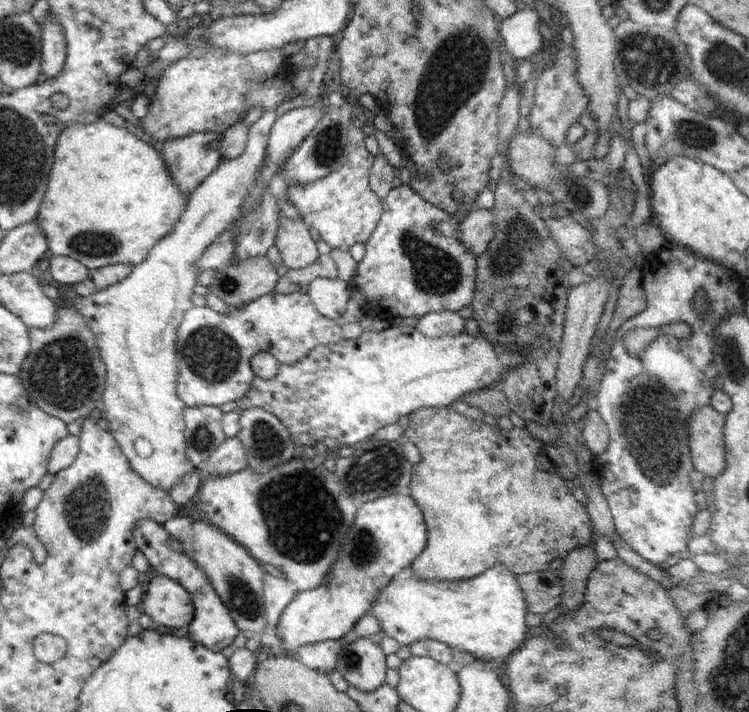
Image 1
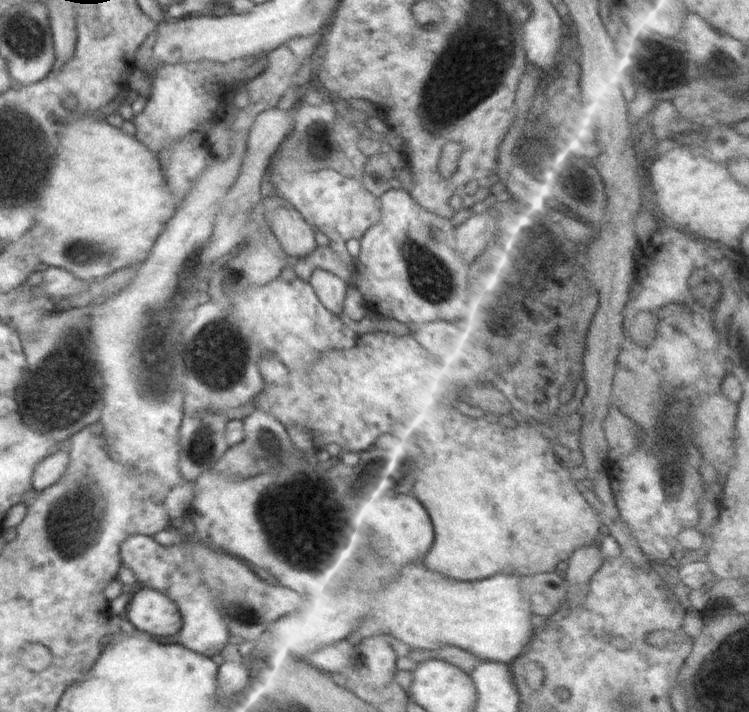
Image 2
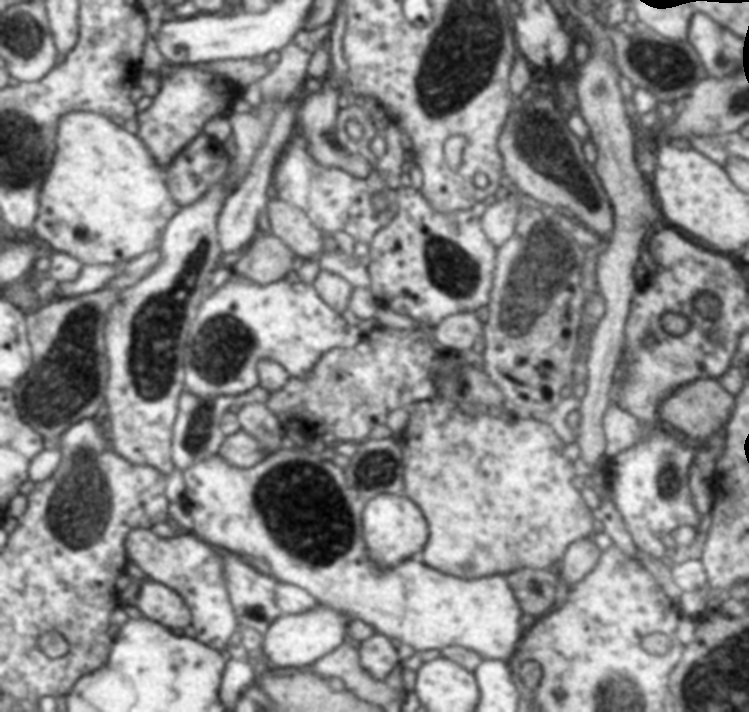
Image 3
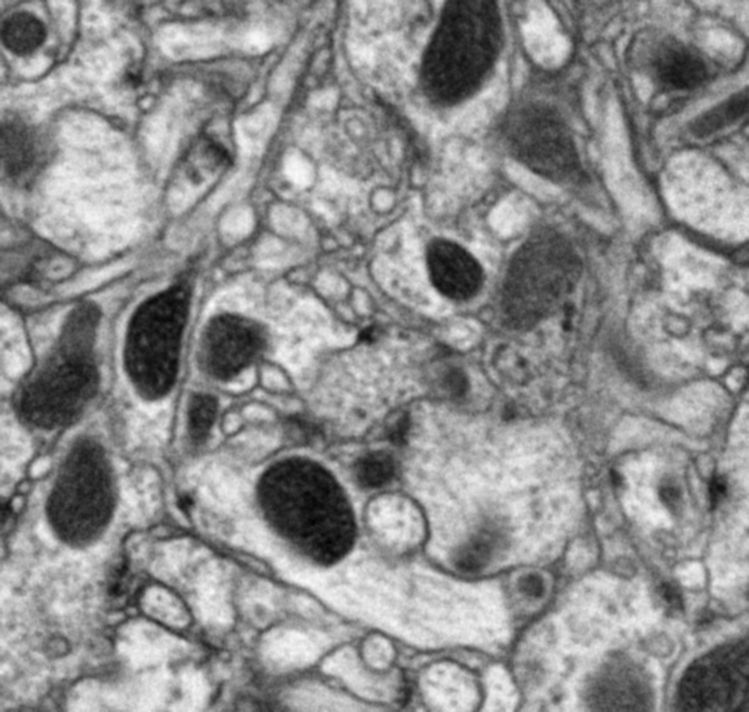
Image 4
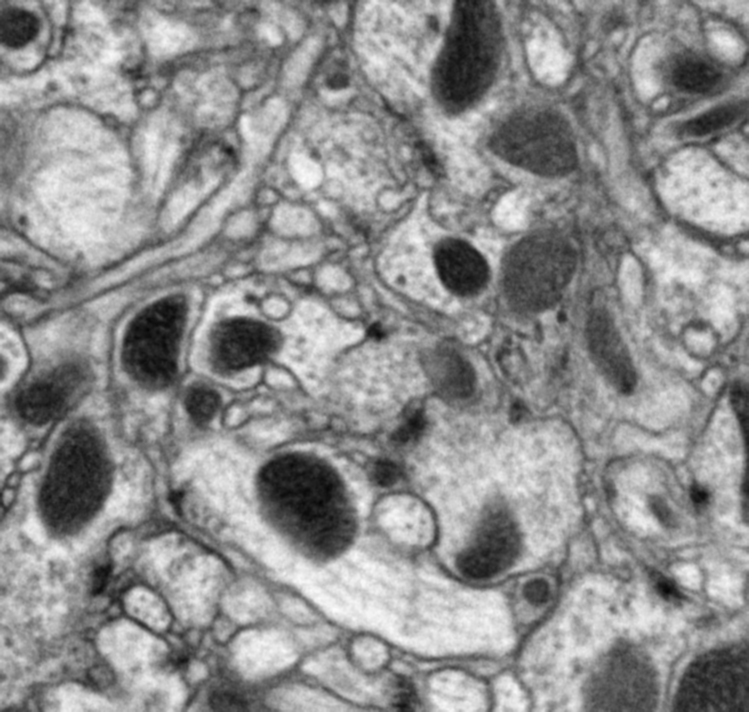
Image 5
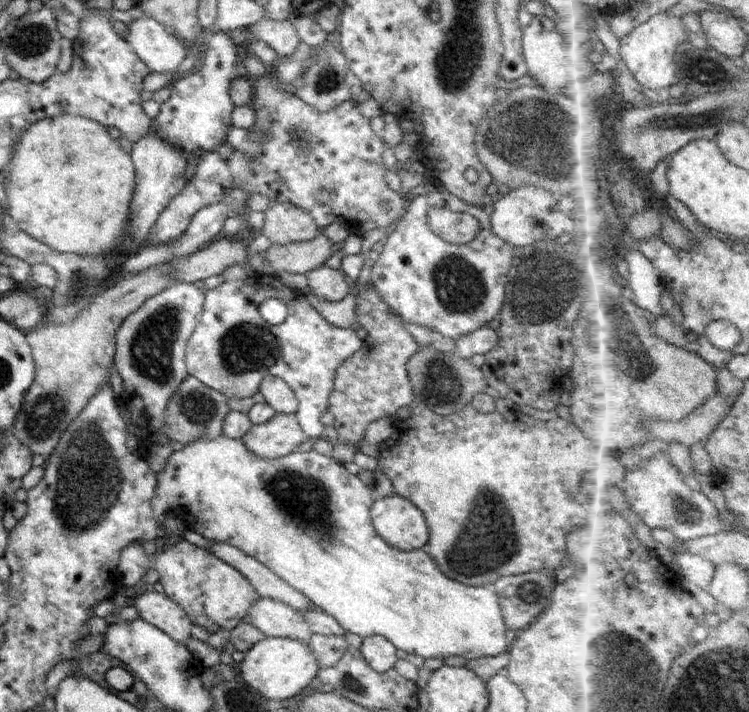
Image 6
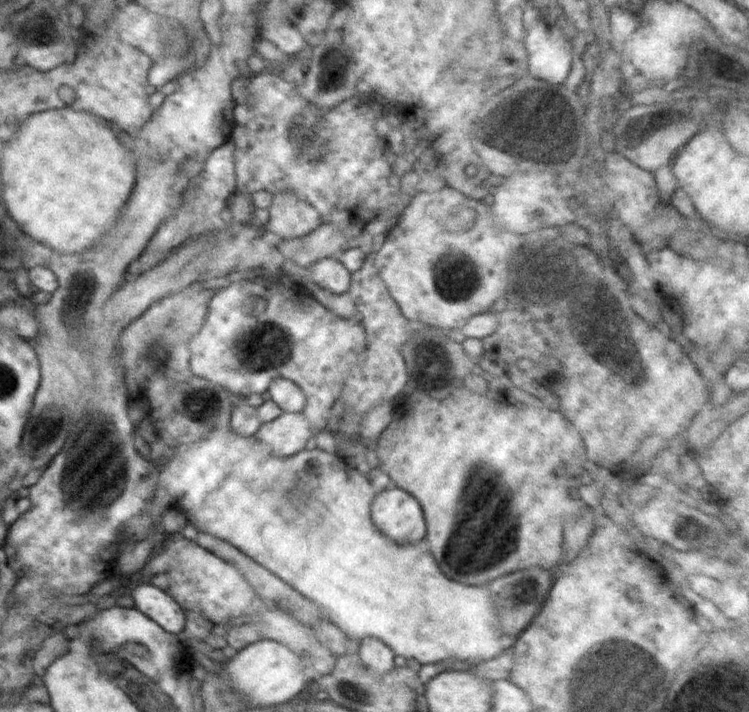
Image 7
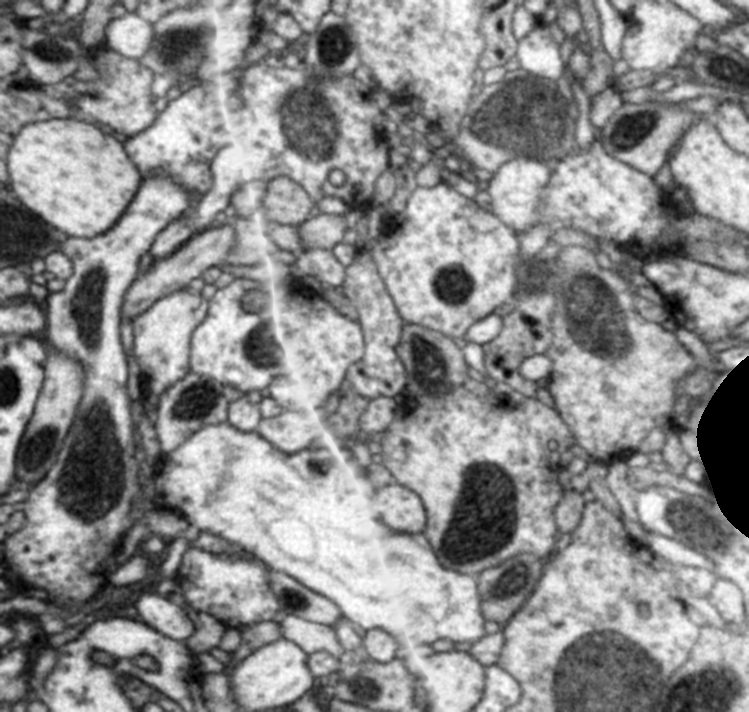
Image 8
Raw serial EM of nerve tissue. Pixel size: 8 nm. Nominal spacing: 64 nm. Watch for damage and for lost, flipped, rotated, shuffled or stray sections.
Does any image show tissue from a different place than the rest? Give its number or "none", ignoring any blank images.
none

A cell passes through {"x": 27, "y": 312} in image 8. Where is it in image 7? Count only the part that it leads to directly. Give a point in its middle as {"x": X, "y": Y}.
{"x": 15, "y": 320}

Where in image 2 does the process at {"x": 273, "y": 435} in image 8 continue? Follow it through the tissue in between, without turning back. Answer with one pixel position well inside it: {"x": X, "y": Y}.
{"x": 237, "y": 462}

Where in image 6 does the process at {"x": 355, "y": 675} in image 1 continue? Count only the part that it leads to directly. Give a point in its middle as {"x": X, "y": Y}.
{"x": 377, "y": 651}

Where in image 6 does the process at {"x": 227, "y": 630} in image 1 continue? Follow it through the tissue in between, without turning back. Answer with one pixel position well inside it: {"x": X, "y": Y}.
{"x": 216, "y": 596}

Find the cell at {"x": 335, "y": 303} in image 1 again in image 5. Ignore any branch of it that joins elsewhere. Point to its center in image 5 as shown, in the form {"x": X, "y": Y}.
{"x": 333, "y": 281}

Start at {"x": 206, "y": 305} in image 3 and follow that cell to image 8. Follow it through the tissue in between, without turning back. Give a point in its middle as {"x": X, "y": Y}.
{"x": 250, "y": 334}

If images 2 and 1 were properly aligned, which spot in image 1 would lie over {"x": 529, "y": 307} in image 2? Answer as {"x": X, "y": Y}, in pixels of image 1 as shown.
{"x": 537, "y": 310}

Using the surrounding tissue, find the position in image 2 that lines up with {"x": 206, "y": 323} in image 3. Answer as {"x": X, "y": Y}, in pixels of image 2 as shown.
{"x": 207, "y": 325}

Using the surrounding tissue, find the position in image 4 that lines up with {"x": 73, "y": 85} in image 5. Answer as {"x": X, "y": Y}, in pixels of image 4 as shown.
{"x": 81, "y": 89}

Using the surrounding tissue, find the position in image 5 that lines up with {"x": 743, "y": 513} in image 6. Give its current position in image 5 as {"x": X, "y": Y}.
{"x": 729, "y": 525}

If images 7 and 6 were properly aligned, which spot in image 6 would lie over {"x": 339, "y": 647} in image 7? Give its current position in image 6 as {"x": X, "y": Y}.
{"x": 342, "y": 641}

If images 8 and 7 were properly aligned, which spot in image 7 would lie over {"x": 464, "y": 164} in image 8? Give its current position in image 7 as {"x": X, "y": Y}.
{"x": 469, "y": 169}

